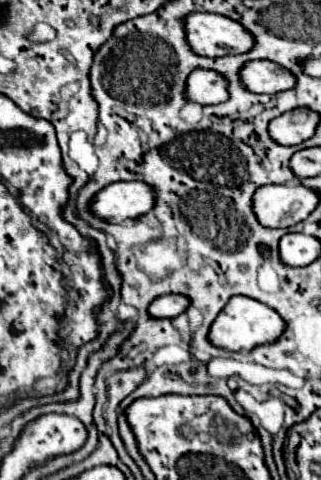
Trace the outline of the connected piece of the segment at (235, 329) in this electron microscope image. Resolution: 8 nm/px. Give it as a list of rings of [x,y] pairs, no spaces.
[[[236,295],[226,303],[222,313],[214,319],[214,325],[210,325],[210,343],[226,351],[250,351],[258,345],[274,343],[282,335],[282,331],[284,331],[284,321],[274,309],[250,297]]]

